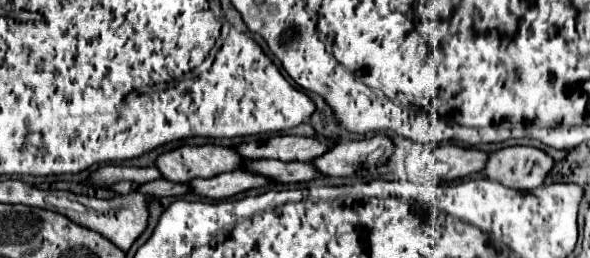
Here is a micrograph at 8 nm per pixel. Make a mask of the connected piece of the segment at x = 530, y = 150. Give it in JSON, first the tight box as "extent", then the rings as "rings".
{"extent":[485,147,555,191],"rings":[[[505,147],[497,153],[491,153],[485,175],[493,181],[499,181],[511,189],[531,191],[533,187],[543,185],[547,173],[553,169],[555,161],[551,155],[537,147]]]}

